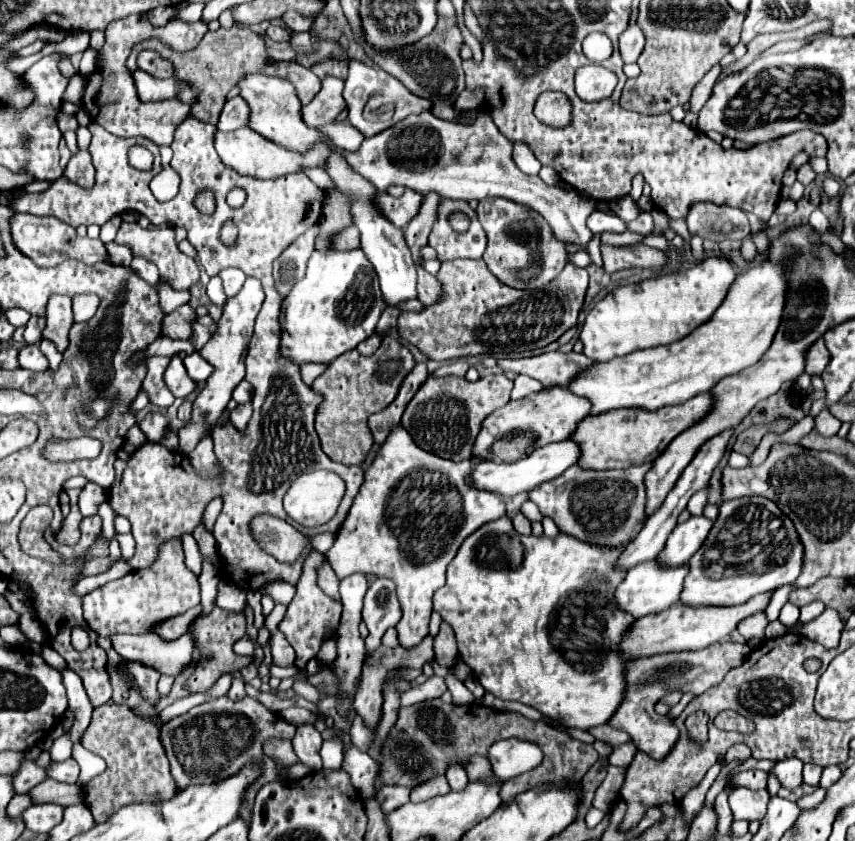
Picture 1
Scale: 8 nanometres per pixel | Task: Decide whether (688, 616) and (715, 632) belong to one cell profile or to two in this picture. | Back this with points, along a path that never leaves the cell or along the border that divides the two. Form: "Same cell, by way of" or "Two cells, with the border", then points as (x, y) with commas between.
Same cell, by way of (702, 621)

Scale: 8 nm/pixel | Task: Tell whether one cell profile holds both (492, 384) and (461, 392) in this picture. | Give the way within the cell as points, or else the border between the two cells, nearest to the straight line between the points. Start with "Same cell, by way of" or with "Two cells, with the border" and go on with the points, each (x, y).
Same cell, by way of (494, 389)

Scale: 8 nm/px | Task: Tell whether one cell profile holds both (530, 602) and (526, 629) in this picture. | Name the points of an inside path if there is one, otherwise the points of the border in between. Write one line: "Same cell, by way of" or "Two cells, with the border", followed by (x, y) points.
Same cell, by way of (526, 615)

